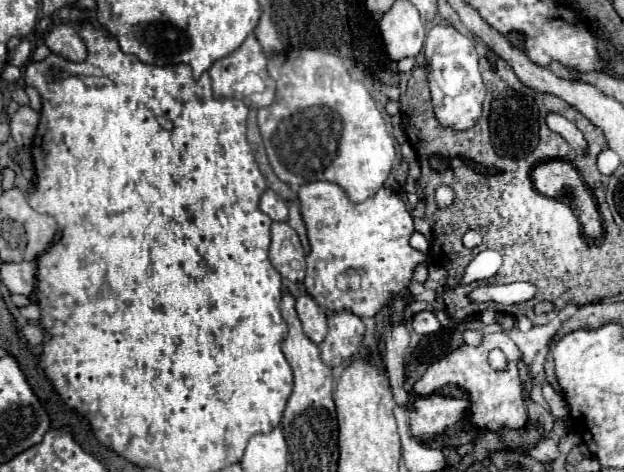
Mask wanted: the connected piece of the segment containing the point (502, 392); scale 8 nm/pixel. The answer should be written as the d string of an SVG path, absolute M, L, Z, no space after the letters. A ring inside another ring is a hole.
M502 331L502 333L492 333L486 335L484 341L478 347L472 345L462 345L456 351L452 351L450 355L446 355L444 359L434 361L428 371L422 375L420 381L416 381L414 385L414 393L416 395L430 395L434 391L438 391L440 387L454 383L462 389L466 389L470 393L470 421L472 427L480 427L480 429L490 429L490 431L498 431L500 427L508 427L508 429L520 429L526 425L528 417L526 417L526 409L524 409L524 387L518 375L518 355L520 349L516 347L516 343ZM492 349L502 349L508 365L502 371L496 371L490 367L488 363L488 353Z

